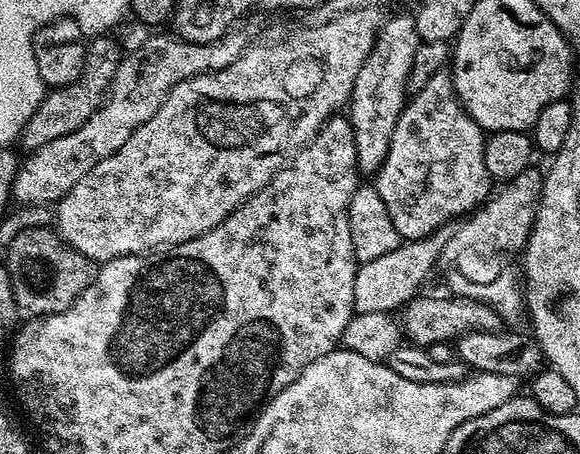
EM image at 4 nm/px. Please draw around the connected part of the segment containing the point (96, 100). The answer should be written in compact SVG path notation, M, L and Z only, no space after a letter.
M101 35L87 46L84 59L84 71L80 78L69 85L57 85L49 88L41 96L40 106L35 109L34 115L22 127L18 134L18 145L24 151L31 151L38 147L46 147L46 143L54 139L62 139L62 135L70 135L70 131L78 131L94 111L103 103L108 95L108 88L114 79L114 71L118 71L118 63L122 56L122 49L119 49L112 41L107 41L107 36Z

